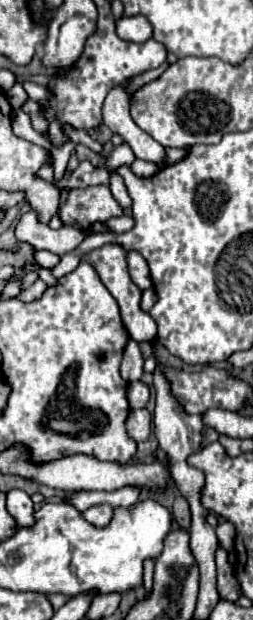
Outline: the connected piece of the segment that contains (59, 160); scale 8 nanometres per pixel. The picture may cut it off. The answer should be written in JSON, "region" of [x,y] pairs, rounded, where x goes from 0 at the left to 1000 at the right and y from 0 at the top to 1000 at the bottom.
{"region":[[[261,231],[245,237],[206,237],[198,247],[206,247],[206,256],[213,256],[213,295],[237,292],[253,285],[253,276],[261,276],[261,266],[269,266],[269,256],[292,244],[300,231]]]}

